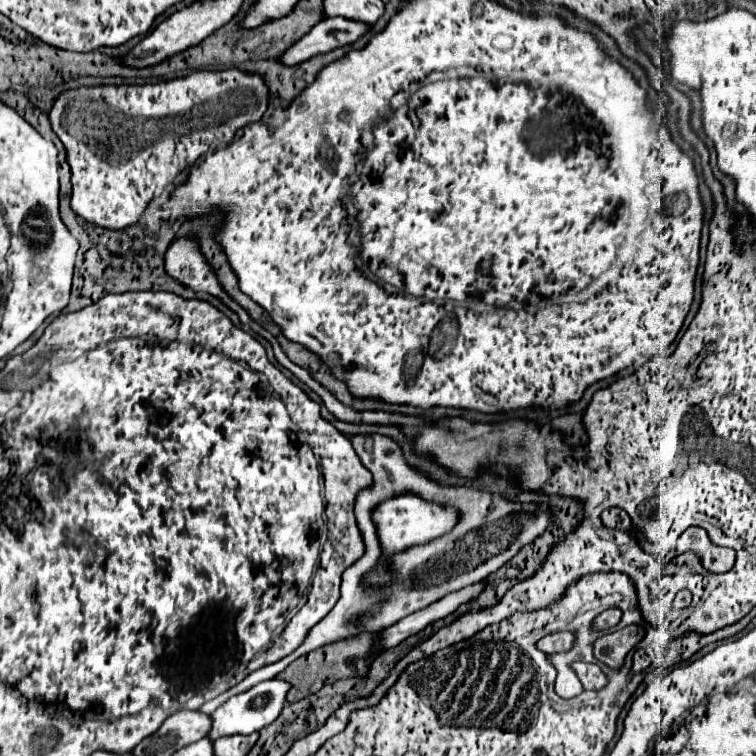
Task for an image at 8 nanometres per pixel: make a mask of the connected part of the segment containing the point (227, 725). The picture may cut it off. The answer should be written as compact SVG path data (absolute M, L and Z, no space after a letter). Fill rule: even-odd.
M270 679L270 681L262 681L258 685L254 685L252 689L230 697L222 707L218 707L212 713L212 731L208 733L210 739L218 739L222 735L250 735L254 731L260 731L262 727L270 725L274 719L278 719L278 715L282 713L282 707L286 703L286 695L292 689L292 683L282 681L282 679Z

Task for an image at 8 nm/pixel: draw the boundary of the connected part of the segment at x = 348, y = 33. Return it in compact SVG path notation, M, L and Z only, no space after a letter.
M330 17L320 21L304 39L294 43L284 55L282 61L286 65L298 65L308 57L324 51L332 51L342 45L350 45L358 41L366 31L370 31L368 23L360 23L344 17Z

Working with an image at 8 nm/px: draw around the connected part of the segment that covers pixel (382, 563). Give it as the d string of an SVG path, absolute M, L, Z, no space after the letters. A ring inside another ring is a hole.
M408 491L408 493L392 495L386 501L382 501L380 505L376 505L374 513L372 513L372 521L378 527L382 559L374 565L374 569L370 573L364 575L364 587L384 589L384 587L390 587L390 585L396 583L396 575L390 569L390 557L394 557L396 553L406 551L414 545L424 545L424 543L430 543L432 539L438 539L438 537L446 535L460 521L460 513L452 505L426 501L420 495Z

